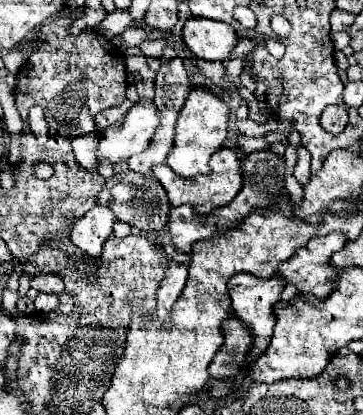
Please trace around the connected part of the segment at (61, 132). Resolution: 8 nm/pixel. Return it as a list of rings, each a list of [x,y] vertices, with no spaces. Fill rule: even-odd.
[[[70,19],[64,23],[48,23],[40,29],[36,49],[16,75],[16,107],[26,121],[28,109],[40,105],[48,123],[48,135],[72,139],[85,131],[96,131],[92,115],[108,109],[126,97],[124,55],[102,33],[84,29],[80,35],[68,33]],[[93,123],[93,127],[89,127]]]

